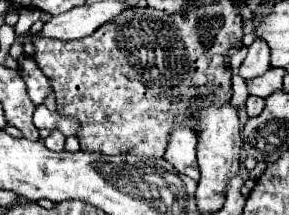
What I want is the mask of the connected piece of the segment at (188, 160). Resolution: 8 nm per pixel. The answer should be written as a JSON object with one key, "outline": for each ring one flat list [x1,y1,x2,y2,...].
{"outline":[[175,124,169,132,169,144,165,150,165,160,175,166,177,172,191,176,193,180,199,180,199,166,195,160,195,144,197,136,189,126]]}

